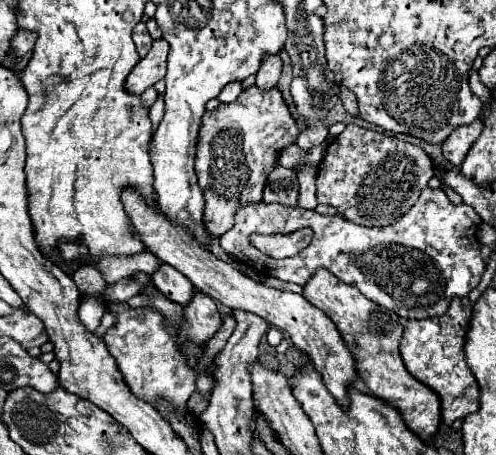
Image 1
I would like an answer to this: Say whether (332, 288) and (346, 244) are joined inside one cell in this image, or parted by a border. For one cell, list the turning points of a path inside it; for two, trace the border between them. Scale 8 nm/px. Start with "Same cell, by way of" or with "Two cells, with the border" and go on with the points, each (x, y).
Two cells, with the border (304, 287), (319, 268), (327, 269), (340, 281), (357, 287), (368, 299), (393, 311), (404, 321)

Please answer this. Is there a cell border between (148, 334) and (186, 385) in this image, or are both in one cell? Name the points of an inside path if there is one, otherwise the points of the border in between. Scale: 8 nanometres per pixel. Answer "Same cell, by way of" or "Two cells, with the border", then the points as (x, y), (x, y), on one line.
Same cell, by way of (175, 393)

